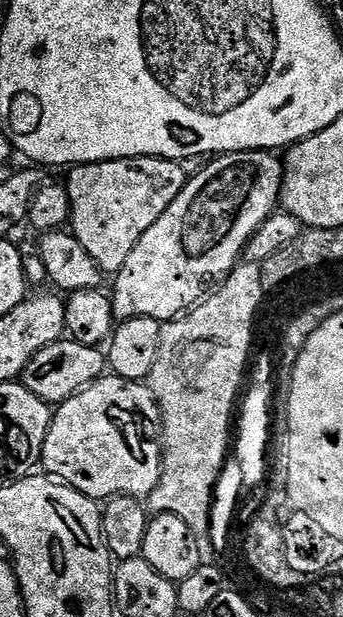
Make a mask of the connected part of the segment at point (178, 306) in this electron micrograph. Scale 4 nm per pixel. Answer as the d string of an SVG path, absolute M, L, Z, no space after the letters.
M272 152L223 153L214 156L207 168L186 180L183 191L175 195L175 203L171 203L171 207L167 207L167 211L163 211L163 215L159 215L159 219L155 219L155 223L143 231L139 243L135 243L131 255L127 255L127 263L112 278L114 318L122 322L132 317L150 317L164 323L194 308L206 292L205 280L208 277L224 279L237 268L249 240L278 208L282 184L283 161Z

